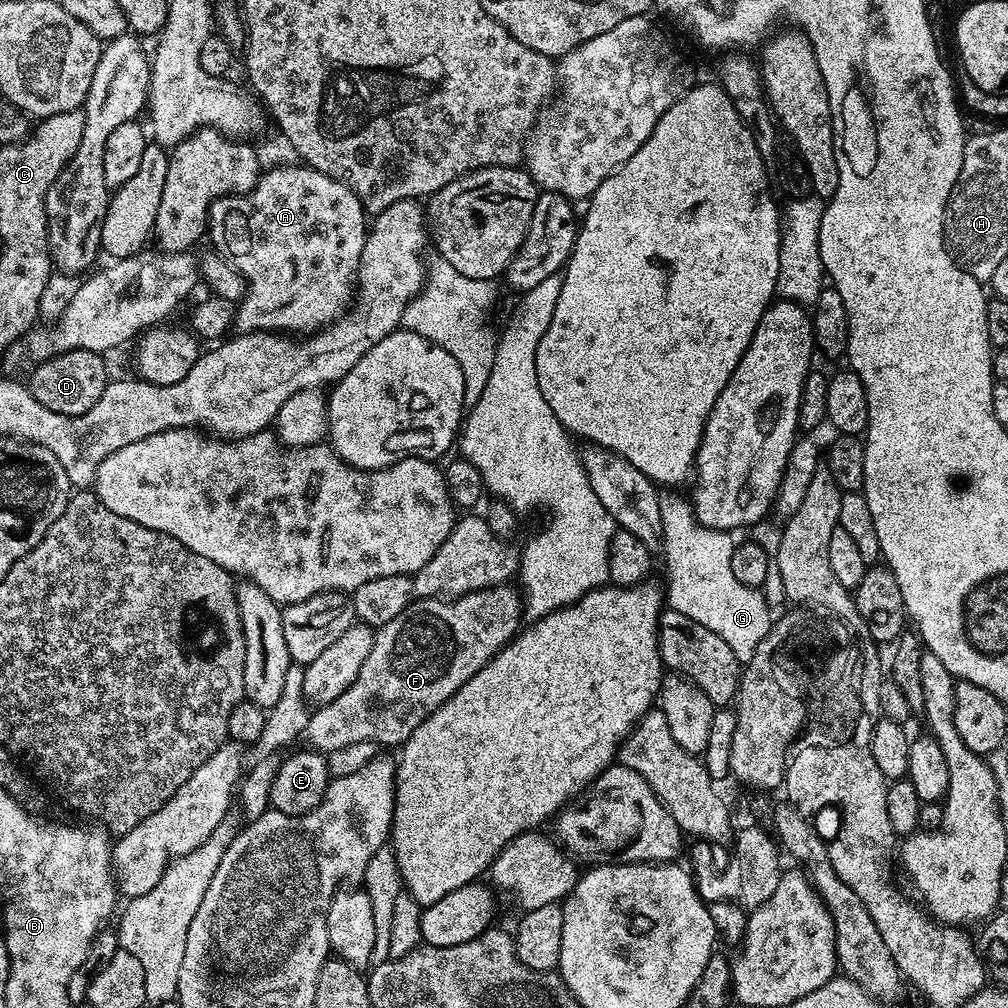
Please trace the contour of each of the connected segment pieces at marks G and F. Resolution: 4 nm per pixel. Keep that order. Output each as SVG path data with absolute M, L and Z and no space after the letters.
M664 490L659 496L663 532L661 549L668 578L668 584L664 586L667 605L671 611L684 614L718 634L745 664L773 626L771 607L764 601L761 591L743 586L731 572L730 561L736 547L734 536L702 527L690 513L689 501L672 492L675 491Z
M496 584L492 588L483 588L477 592L468 592L464 596L455 598L416 598L408 605L406 610L402 610L402 614L398 614L398 618L393 618L391 622L386 622L386 626L382 626L374 635L374 646L370 650L370 655L366 657L366 662L362 662L362 670L358 670L358 678L352 683L345 692L338 694L338 698L334 698L334 702L319 705L309 715L308 725L306 726L303 739L308 739L307 747L309 749L330 753L338 750L341 746L350 746L350 742L362 742L369 740L377 746L384 744L396 744L395 746L403 746L410 738L410 734L414 734L414 730L422 721L434 714L434 710L438 706L442 706L442 702L449 700L459 688L466 686L466 682L470 682L470 678L474 678L474 674L478 674L478 670L482 670L482 666L486 666L486 662L494 653L500 651L513 636L521 631L522 623L522 596L519 591L515 592L512 586L508 584Z

